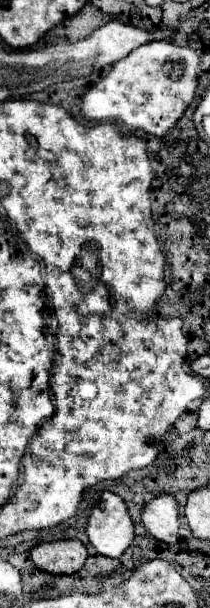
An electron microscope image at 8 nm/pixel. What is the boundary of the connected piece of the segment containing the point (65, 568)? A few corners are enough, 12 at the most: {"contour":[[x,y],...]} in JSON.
{"contour":[[78,540],[44,542],[32,562],[50,574],[76,574],[88,550]]}

